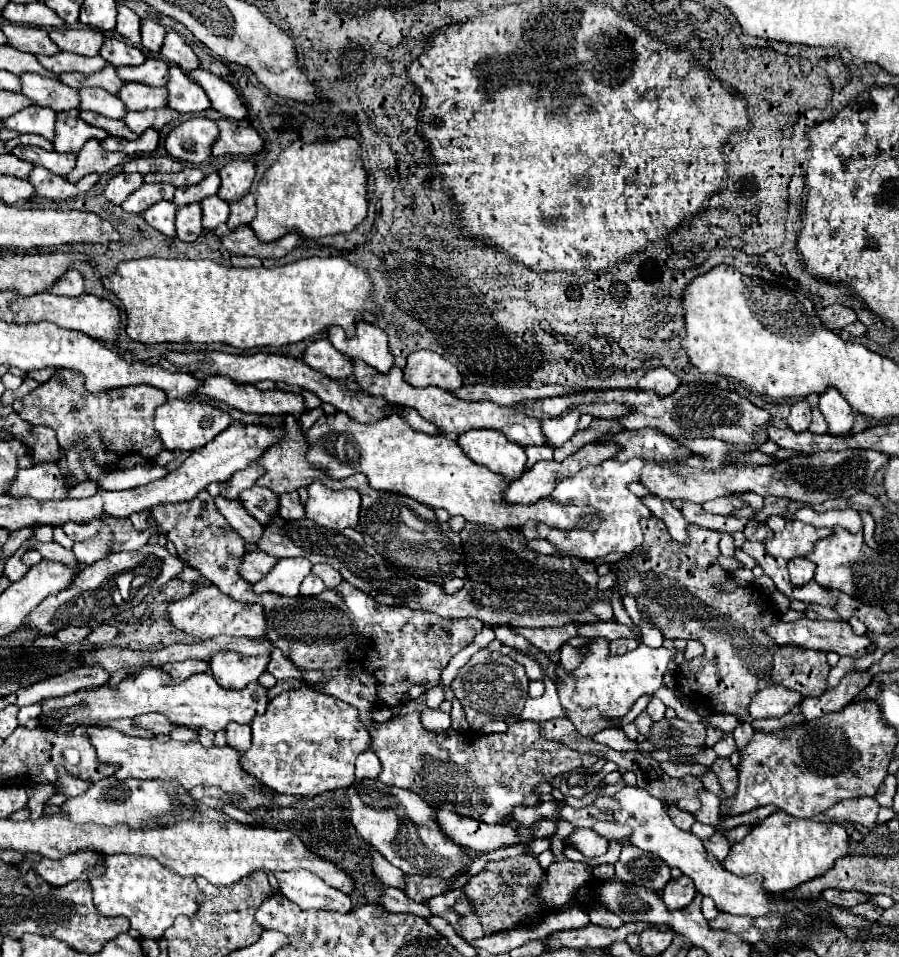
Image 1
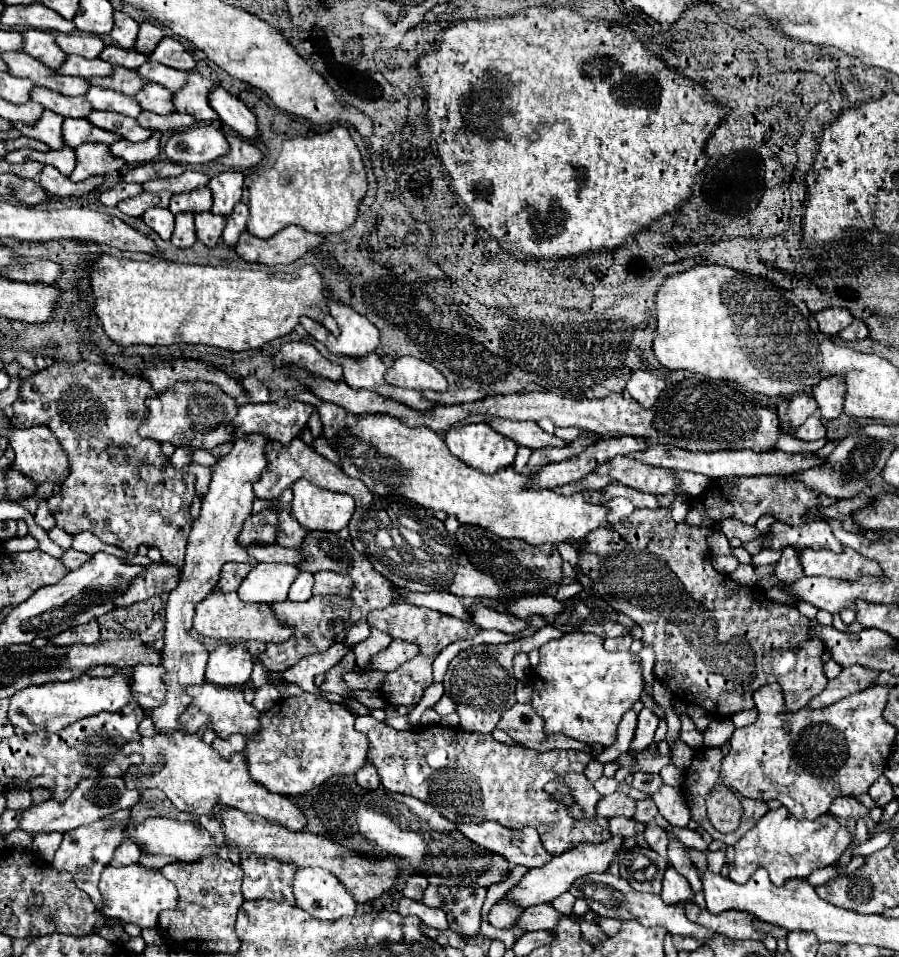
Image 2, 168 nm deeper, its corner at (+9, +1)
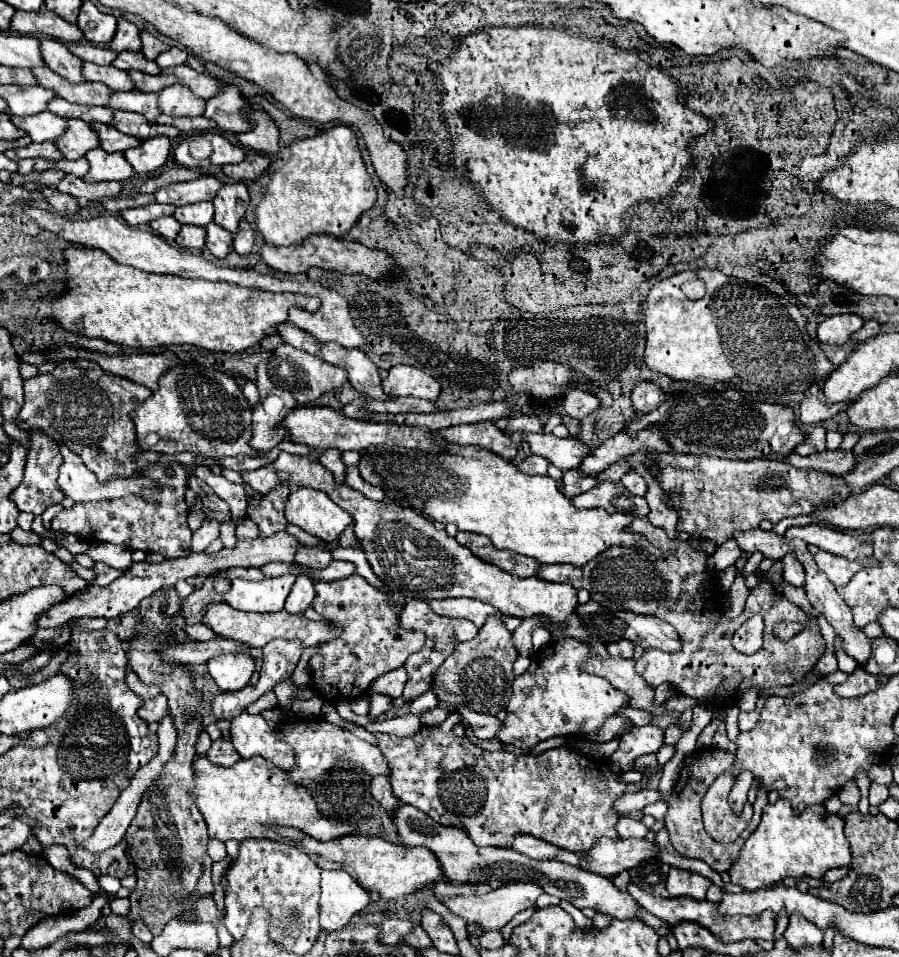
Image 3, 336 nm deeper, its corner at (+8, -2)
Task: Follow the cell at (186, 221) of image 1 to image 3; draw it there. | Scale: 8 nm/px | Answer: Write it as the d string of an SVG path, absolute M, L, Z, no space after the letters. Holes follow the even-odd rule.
M182 225L176 237L176 245L184 249L202 249L204 243L206 243L206 229L200 229L196 225Z

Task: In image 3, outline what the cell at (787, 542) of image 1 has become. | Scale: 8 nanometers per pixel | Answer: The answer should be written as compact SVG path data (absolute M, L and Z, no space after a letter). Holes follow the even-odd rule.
M810 523L804 527L790 527L786 531L786 539L794 539L794 537L802 539L806 543L812 543L812 545L828 551L828 553L846 557L850 561L872 555L872 543L870 541L864 541L860 537L846 533L846 531L832 529L832 527L820 525L820 523Z

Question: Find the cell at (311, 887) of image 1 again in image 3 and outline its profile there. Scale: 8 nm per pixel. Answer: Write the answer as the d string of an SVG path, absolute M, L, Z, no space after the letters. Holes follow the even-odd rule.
M322 871L320 925L324 931L342 929L368 903L370 895L346 871Z

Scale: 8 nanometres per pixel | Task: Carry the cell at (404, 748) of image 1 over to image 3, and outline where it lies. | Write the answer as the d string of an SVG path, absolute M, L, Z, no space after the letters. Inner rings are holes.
M452 711L448 715L448 719L440 725L432 725L432 727L422 727L414 737L396 737L396 735L382 735L378 733L376 739L378 739L378 747L382 751L382 755L388 759L388 765L390 765L390 781L392 781L392 789L394 789L394 795L402 801L402 803L408 803L408 805L414 805L416 809L424 811L428 817L432 817L436 823L444 825L444 827L458 827L462 829L478 847L486 847L486 845L494 845L494 847L510 847L510 841L516 833L526 833L526 835L532 835L532 837L538 837L538 839L544 839L556 847L562 847L562 849L568 849L568 851L574 851L574 853L586 853L586 849L592 849L592 845L596 845L596 841L600 841L600 837L610 837L610 839L618 839L618 833L616 833L616 821L620 819L620 815L616 813L616 809L612 809L616 797L622 797L626 793L626 783L620 779L618 773L612 773L608 769L608 759L606 759L606 765L604 761L600 759L594 759L594 757L586 757L584 753L580 753L578 749L572 749L572 747L556 747L556 749L548 749L540 755L518 755L518 753L510 753L510 751L500 751L500 753L490 753L490 751L484 751L480 749L478 745L474 745L468 737L458 737L454 735L454 727L460 723L460 713Z

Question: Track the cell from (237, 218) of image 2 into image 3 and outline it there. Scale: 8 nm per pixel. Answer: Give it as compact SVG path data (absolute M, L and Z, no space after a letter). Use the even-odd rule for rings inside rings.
M242 219L240 227L238 227L238 233L234 235L234 251L240 253L240 255L252 253L254 241L256 241L256 233L254 233L252 225L246 219Z

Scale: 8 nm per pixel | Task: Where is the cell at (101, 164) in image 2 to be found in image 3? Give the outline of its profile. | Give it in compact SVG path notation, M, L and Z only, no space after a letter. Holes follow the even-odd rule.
M92 149L86 153L90 171L84 181L126 181L134 175L132 165L124 159L124 153L106 153L104 149Z

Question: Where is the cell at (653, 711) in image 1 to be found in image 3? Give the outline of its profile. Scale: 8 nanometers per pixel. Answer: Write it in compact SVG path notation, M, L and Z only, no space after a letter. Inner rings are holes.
M654 725L632 727L628 733L620 737L620 747L610 757L610 771L614 773L630 771L636 757L646 753L658 753L662 745L664 745L664 731L660 731L658 727Z

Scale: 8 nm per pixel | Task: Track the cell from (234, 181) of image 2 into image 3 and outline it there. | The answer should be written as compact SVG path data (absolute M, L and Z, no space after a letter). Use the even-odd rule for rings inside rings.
M226 183L222 185L212 203L214 203L214 223L230 233L236 233L238 223L248 209L250 195L244 183Z

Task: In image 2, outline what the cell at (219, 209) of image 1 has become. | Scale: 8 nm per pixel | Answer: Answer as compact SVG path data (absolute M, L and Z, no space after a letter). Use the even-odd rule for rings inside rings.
M203 212L195 214L195 230L197 230L197 240L201 240L205 246L215 246L221 238L225 226L225 218L213 212Z

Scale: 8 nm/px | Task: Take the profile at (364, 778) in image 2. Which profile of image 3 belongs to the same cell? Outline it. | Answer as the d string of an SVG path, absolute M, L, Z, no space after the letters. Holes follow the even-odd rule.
M376 775L376 777L372 779L372 795L374 795L374 799L376 799L390 815L394 815L396 809L400 807L400 799L392 795L392 787L390 787L388 777Z

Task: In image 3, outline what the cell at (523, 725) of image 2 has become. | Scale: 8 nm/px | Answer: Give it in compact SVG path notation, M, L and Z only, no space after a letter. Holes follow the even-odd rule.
M458 705L456 711L468 721L474 737L478 739L490 739L496 737L498 731L502 729L502 721L498 721L494 715L484 715L484 713L476 713L472 709L468 709L466 705Z

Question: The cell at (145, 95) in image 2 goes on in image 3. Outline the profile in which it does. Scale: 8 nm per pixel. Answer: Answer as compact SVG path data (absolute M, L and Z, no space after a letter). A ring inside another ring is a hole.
M170 85L160 91L160 107L162 113L172 117L198 117L204 113L204 99L196 97L186 85Z

